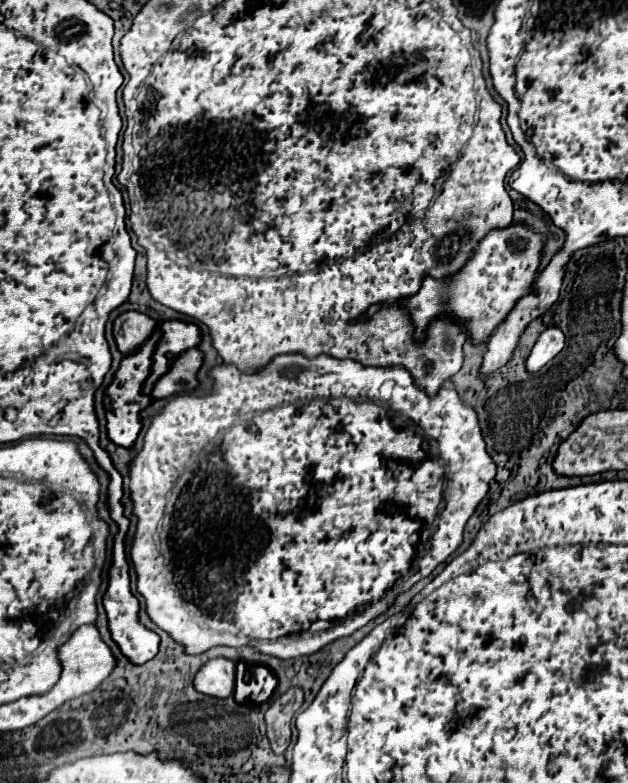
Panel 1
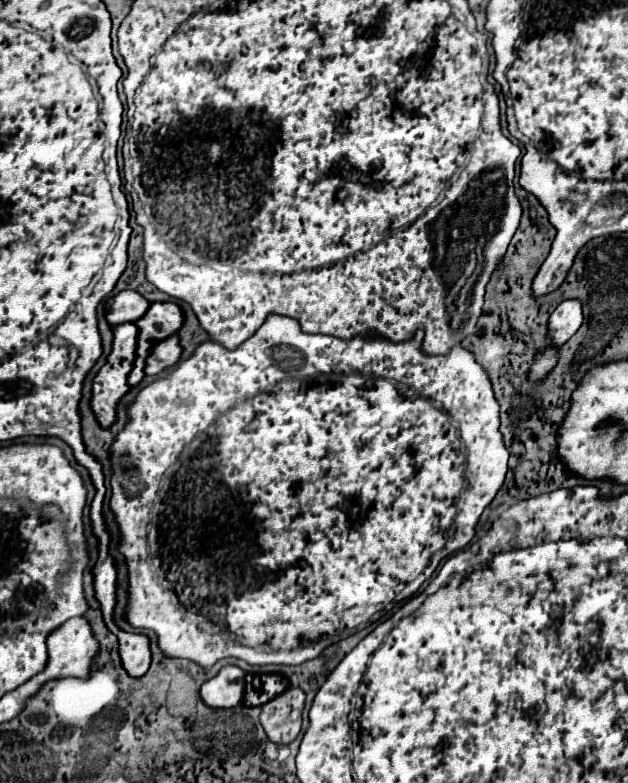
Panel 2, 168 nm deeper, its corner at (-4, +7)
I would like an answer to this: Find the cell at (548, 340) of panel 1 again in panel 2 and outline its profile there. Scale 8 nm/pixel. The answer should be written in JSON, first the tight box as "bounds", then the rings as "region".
{"bounds":[548,299,582,347],"region":[[[578,299],[562,301],[548,321],[548,341],[556,341],[562,347],[580,329],[582,321],[582,303]]]}

